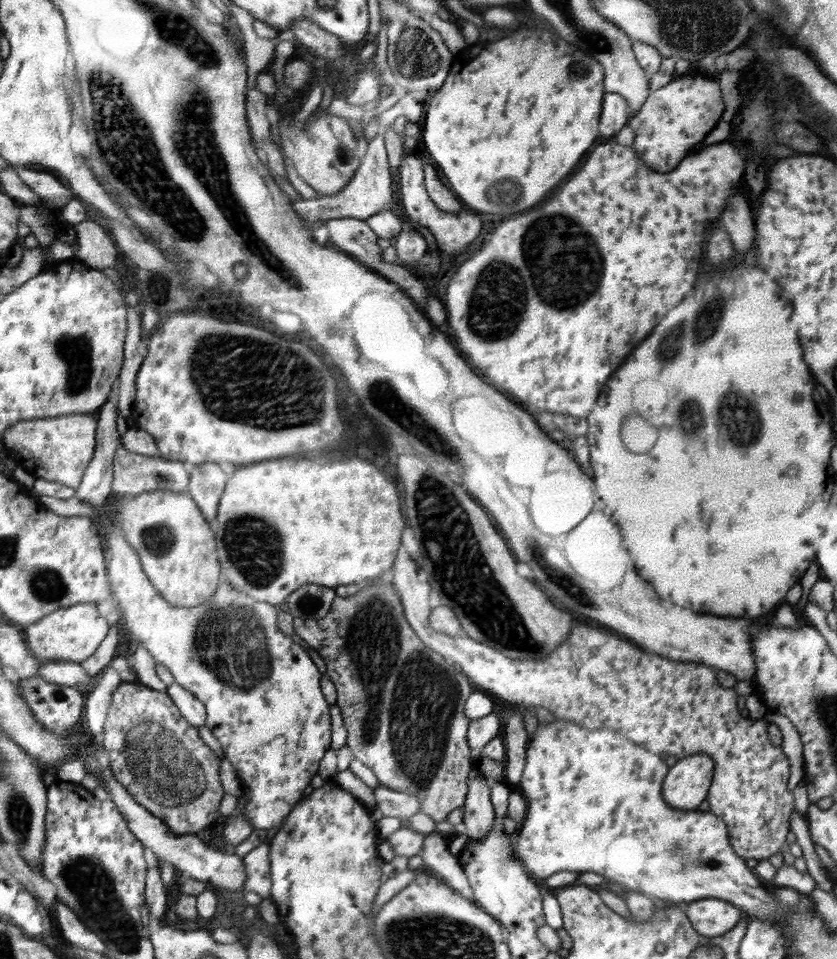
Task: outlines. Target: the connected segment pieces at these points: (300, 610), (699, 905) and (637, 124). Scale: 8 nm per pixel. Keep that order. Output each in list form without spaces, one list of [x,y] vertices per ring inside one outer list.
[[[305,584],[285,600],[290,614],[296,618],[324,618],[328,614],[333,600],[337,597],[336,591],[327,586]]]
[[[716,898],[686,904],[684,910],[694,930],[710,938],[732,930],[744,916],[742,911],[731,903]]]
[[[700,71],[675,77],[666,86],[651,91],[640,110],[632,113],[627,122],[635,132],[631,147],[650,168],[656,168],[656,172],[674,170],[691,148],[720,122],[724,104],[718,84],[717,77]]]

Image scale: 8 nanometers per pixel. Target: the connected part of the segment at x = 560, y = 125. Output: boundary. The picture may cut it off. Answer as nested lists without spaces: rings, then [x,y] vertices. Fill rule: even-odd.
[[[522,30],[514,34],[514,40],[488,42],[478,56],[460,59],[425,106],[419,137],[430,160],[440,168],[461,202],[478,212],[502,216],[540,204],[540,198],[548,196],[582,162],[600,136],[599,116],[606,93],[603,66],[560,35],[548,30]]]

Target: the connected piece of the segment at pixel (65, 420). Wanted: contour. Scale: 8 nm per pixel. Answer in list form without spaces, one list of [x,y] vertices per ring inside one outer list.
[[[73,414],[20,421],[4,430],[1,439],[7,458],[14,460],[17,466],[26,468],[36,479],[60,483],[76,491],[94,456],[96,428],[95,414]]]

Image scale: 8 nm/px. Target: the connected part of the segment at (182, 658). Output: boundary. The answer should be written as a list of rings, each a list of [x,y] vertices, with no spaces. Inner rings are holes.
[[[114,524],[114,529],[108,538],[106,538],[107,553],[107,574],[111,584],[112,598],[116,602],[116,606],[121,609],[124,622],[128,627],[128,638],[136,639],[148,652],[155,658],[157,663],[165,666],[175,678],[175,682],[182,688],[189,690],[195,694],[195,697],[204,704],[207,719],[205,726],[208,726],[212,734],[219,740],[223,756],[232,763],[232,767],[236,770],[236,774],[240,778],[243,785],[244,809],[240,813],[234,815],[244,815],[252,824],[254,830],[262,829],[269,833],[281,826],[285,816],[287,816],[292,807],[300,802],[305,796],[305,790],[311,784],[313,776],[318,775],[318,766],[321,758],[330,749],[331,745],[331,718],[328,702],[324,699],[320,690],[320,678],[322,674],[318,666],[310,659],[304,648],[292,641],[292,637],[284,634],[277,625],[278,608],[272,606],[268,602],[258,602],[249,594],[242,592],[239,588],[232,584],[220,581],[217,586],[215,595],[208,601],[208,604],[199,604],[194,608],[182,608],[181,606],[172,606],[168,604],[162,595],[154,588],[154,585],[148,580],[144,569],[142,568],[138,553],[126,542],[121,533],[118,524]]]

